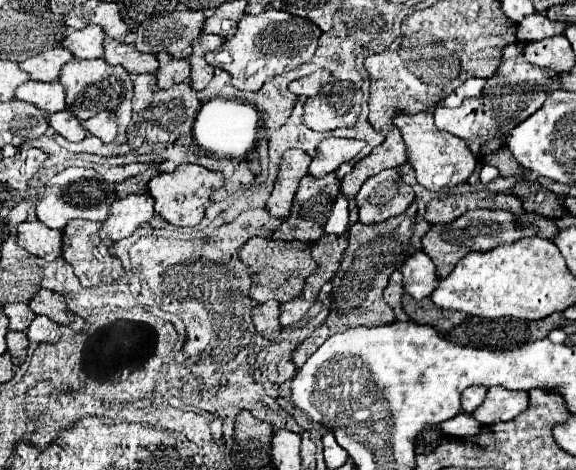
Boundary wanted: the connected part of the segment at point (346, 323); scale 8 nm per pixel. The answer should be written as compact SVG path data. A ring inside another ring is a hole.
M411 204L405 214L399 214L395 218L389 218L381 224L353 224L349 232L349 246L343 252L343 260L339 264L339 270L331 278L333 292L331 292L331 308L327 320L313 330L293 352L291 360L297 368L305 364L305 360L335 332L357 328L357 326L385 326L395 322L393 310L383 300L383 290L389 282L391 272L401 266L401 262L407 258L407 244L413 234L415 226L415 212L417 206Z

